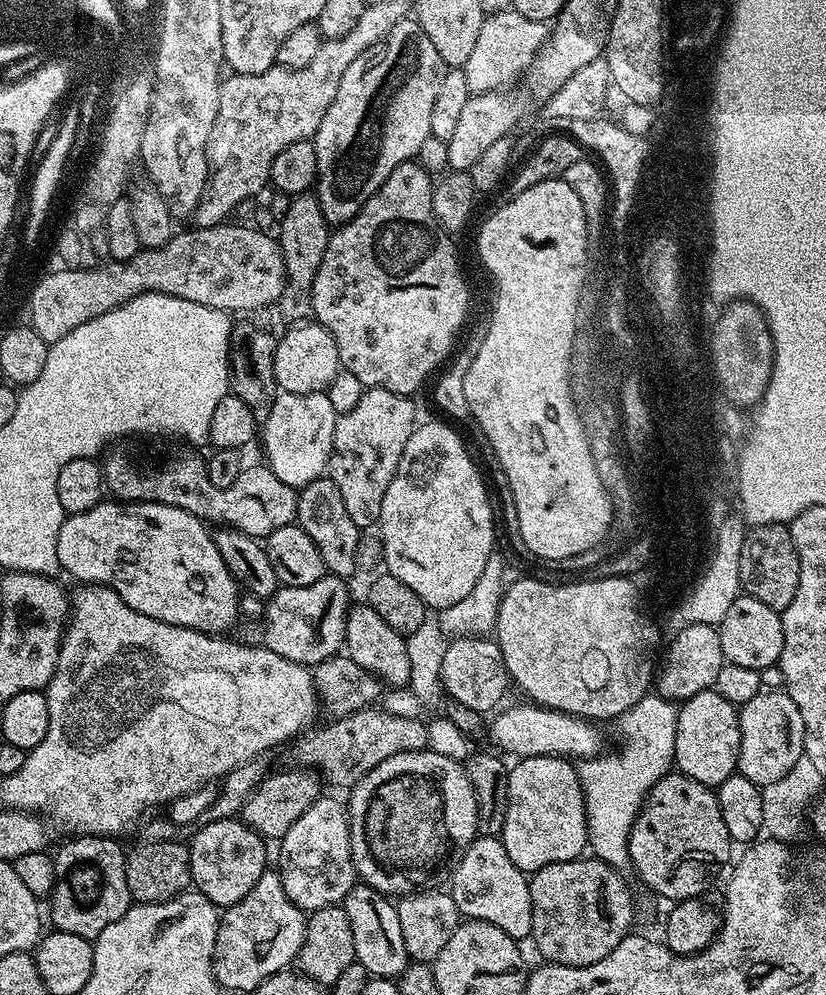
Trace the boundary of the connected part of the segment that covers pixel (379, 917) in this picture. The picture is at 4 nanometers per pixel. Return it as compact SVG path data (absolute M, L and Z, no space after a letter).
M353 884L343 898L346 918L350 918L350 934L354 934L355 963L366 966L369 977L398 978L408 968L410 957L406 942L402 942L402 925L398 922L395 903L384 893L368 884Z

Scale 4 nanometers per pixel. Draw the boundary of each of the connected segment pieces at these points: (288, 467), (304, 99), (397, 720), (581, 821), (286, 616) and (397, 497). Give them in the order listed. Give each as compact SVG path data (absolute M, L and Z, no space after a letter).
M280 392L270 406L270 414L262 422L264 452L268 455L267 467L282 482L294 489L321 479L325 475L334 442L334 426L338 413L330 406L327 392L290 394Z
M369 3L358 24L344 37L325 39L314 60L305 68L273 66L262 74L232 74L221 83L218 118L214 118L214 130L210 130L208 139L206 191L194 213L199 227L225 223L231 217L228 215L232 208L258 195L264 184L266 188L274 158L286 146L315 137L322 118L326 118L326 110L330 110L330 102L334 102L334 94L338 94L338 82L342 82L346 66L377 47L404 15L400 4Z
M376 706L367 707L351 716L333 719L331 721L333 724L328 724L325 728L318 729L317 732L309 731L300 738L302 740L297 739L295 741L295 744L297 743L295 763L305 769L315 770L327 783L329 780L334 787L348 790L353 784L357 784L366 773L374 770L378 762L386 762L386 758L394 758L394 754L425 751L428 748L428 724L422 721L423 719L415 716L402 718L402 714L390 714Z
M526 756L508 768L508 805L502 839L510 862L526 874L554 862L579 860L588 848L588 815L584 809L584 791L577 765L563 756Z
M326 574L318 582L310 582L310 586L301 588L277 588L275 596L267 601L268 617L264 620L263 647L269 648L274 654L286 658L295 664L315 666L337 655L344 648L344 635L348 625L350 599L348 588L339 576Z
M421 423L412 431L406 450L402 450L394 482L386 489L386 498L382 498L379 528L387 575L398 578L398 582L406 582L429 609L447 610L474 590L474 582L478 582L494 550L496 524L492 521L488 488L463 438L450 425Z

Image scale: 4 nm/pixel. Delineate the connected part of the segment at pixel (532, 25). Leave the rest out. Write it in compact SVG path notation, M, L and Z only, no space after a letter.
M513 8L489 13L479 28L478 39L462 69L471 93L499 91L530 65L544 44L549 27L541 20L526 18Z

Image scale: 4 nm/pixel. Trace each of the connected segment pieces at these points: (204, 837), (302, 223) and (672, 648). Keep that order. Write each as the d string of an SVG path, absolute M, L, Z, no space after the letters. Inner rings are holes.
M240 818L210 822L195 830L196 837L190 840L189 847L191 883L195 891L201 892L217 909L234 906L254 890L254 882L258 882L269 867L269 845L255 828L249 828Z
M306 191L291 197L289 209L278 221L278 228L278 243L284 259L284 289L278 301L278 309L286 319L292 320L288 322L304 322L312 316L312 283L314 274L318 274L318 266L322 266L322 254L326 254L330 226L315 195Z
M690 622L683 626L669 644L665 656L663 653L656 674L657 693L673 702L683 702L694 694L713 689L718 673L726 664L722 654L720 632L715 625Z

